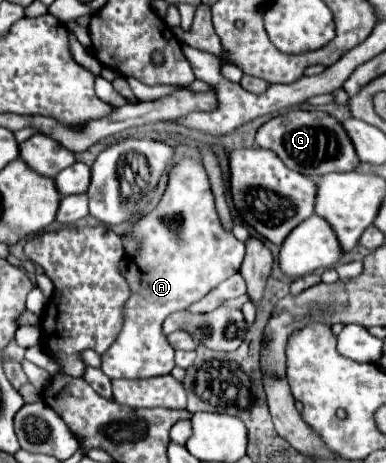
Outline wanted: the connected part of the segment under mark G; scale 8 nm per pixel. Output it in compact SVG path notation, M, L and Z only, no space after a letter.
M290 110L282 116L276 116L262 124L256 132L256 144L260 148L268 148L278 154L278 158L290 168L304 176L320 176L328 172L348 172L354 170L358 156L344 134L344 128L338 120L328 116L326 112L308 112L308 110Z

